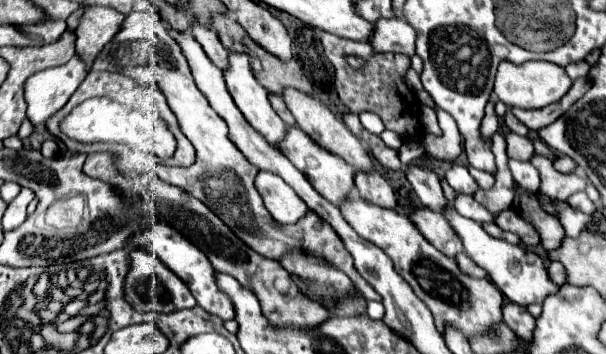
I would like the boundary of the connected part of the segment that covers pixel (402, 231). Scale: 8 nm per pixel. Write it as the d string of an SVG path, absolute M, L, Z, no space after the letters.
M352 192L344 204L340 204L340 212L344 220L356 230L358 236L376 244L386 252L386 256L394 262L396 272L412 286L414 294L430 308L436 320L436 328L442 332L444 324L456 326L466 338L474 334L482 334L490 330L490 324L502 320L502 304L504 294L486 278L470 278L460 272L454 258L444 256L436 250L412 224L412 220L400 210L376 206L358 192Z

